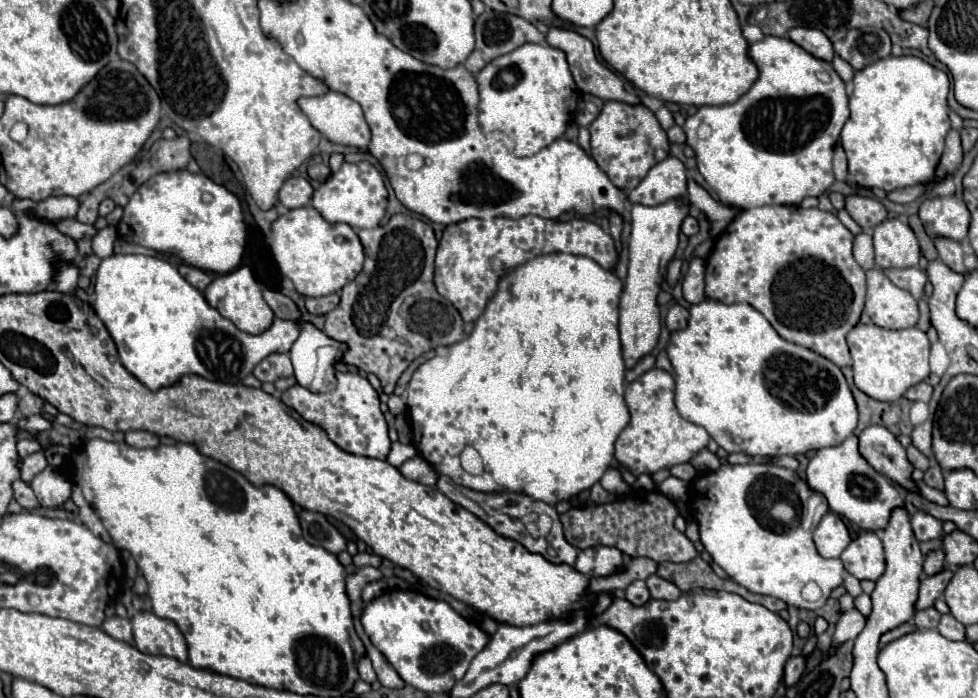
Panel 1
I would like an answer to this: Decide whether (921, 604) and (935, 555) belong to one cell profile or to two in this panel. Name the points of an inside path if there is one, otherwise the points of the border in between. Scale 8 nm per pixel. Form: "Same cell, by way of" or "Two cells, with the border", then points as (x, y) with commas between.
Two cells, with the border (923, 576), (936, 577), (936, 574), (940, 574), (940, 572), (943, 572), (947, 567)

